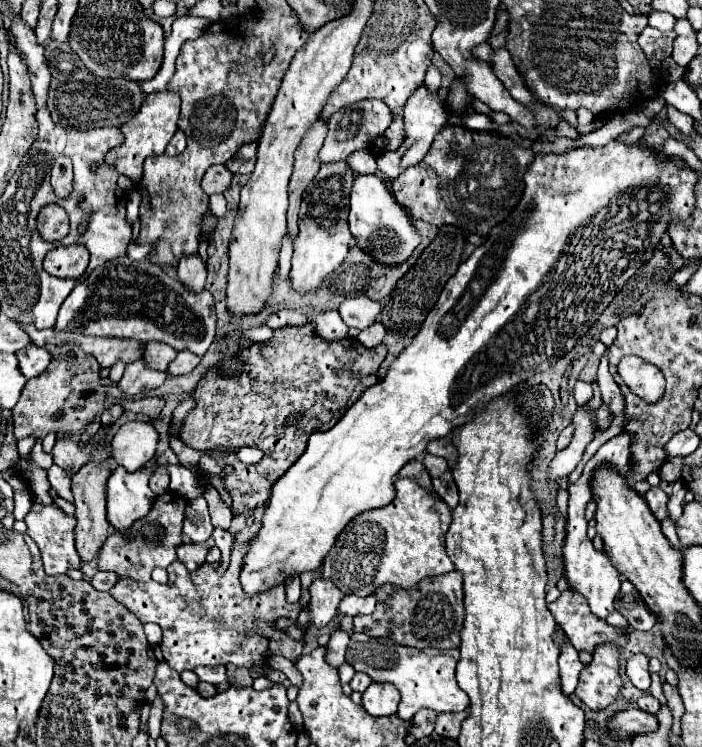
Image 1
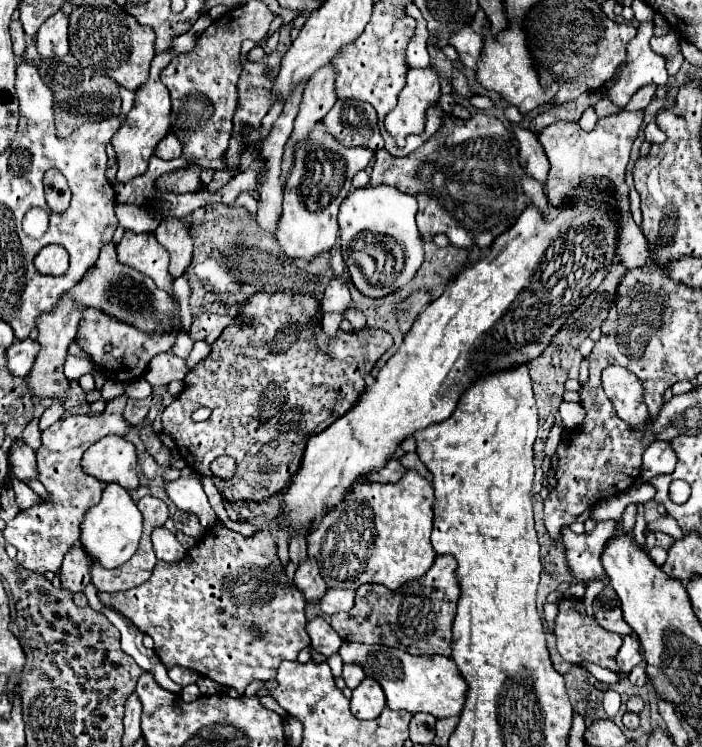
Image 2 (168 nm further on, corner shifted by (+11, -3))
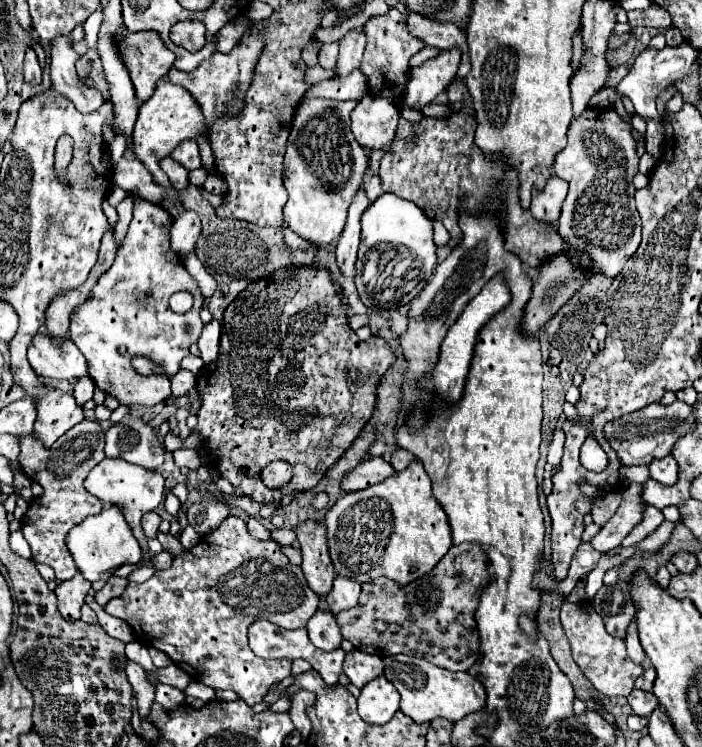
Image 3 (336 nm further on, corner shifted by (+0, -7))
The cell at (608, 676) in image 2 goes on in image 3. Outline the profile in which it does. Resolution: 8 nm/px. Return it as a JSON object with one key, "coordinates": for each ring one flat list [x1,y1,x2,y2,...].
{"coordinates":[[632,689,632,693,628,695,627,700,632,707,632,711,636,715,642,715,642,717,648,717,658,705,658,699,656,699,654,693,644,693,640,689]]}

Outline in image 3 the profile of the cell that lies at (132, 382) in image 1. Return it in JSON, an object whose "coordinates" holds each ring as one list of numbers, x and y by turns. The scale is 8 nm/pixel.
{"coordinates":[[84,419,82,423,68,429,50,449,42,447,34,437,20,441,20,467,36,483,44,487,44,493,32,499,26,515,22,517,22,533,32,547,32,559,36,563,46,563,54,569,58,581,66,581,76,575,76,563,66,545,68,531,84,521,92,513,100,513,104,503,84,489,84,479,88,471,100,463,104,455,104,429,98,421]]}

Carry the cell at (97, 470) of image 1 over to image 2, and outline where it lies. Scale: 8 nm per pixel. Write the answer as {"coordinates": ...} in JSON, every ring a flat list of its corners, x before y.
{"coordinates":[[83,547,69,549,69,553,63,559,63,567,59,571,59,579,61,579,61,587,71,593,81,591,91,581,89,559,87,559]]}

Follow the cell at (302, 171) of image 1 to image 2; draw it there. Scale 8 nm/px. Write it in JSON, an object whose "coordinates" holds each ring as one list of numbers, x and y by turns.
{"coordinates":[[327,63,325,67,321,67,321,71,317,71,317,75,311,75,311,79,307,81,307,87,303,91,303,101,301,101,301,107,299,107,299,115,295,119,293,135,289,137,289,141,285,145,281,183,287,181,289,169,293,165,293,147,295,147,295,143,305,141,309,137,311,127,317,121,321,121,329,113,333,103,337,101,333,83,335,83,333,63]]}

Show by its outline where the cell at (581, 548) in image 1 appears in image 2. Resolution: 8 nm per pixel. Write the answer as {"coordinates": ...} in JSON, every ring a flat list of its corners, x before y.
{"coordinates":[[609,519,597,523,597,527,591,533,573,533,571,529,565,529,561,541,567,549,567,563,577,579,583,583,591,583,595,579,603,577,603,565,601,565,601,553,607,545,607,541,613,539,617,533,619,521]]}

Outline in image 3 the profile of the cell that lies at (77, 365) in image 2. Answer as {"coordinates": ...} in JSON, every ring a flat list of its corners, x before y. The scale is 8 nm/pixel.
{"coordinates":[[38,333,28,345,28,361,36,375,44,379,80,379,88,375,88,361,78,347,70,339,64,341,64,347,56,347,46,333]]}

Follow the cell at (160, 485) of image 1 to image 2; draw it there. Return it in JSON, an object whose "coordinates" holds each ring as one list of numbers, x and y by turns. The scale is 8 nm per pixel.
{"coordinates":[[143,453,143,455,139,455,139,465,143,467,143,475,145,477,155,477,155,471,157,471,157,463,155,463,155,459,149,455,149,453]]}

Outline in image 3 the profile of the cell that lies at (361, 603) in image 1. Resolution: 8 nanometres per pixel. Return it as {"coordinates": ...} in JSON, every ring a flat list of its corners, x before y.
{"coordinates":[[334,579,334,587,332,591,326,595,328,607,334,615,338,615,340,611,352,609,358,605,358,597,360,597,360,585,352,583,350,579]]}

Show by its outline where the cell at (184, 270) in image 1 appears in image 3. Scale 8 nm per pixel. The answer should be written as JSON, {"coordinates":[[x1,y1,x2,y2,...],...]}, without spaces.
{"coordinates":[[182,211,172,223,170,231,170,247,184,261,188,253,196,249,196,241,200,237,200,217,194,211]]}

